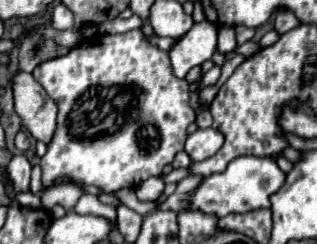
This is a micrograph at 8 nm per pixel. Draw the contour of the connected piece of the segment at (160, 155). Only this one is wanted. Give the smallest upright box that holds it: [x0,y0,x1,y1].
[32,29,196,193]

